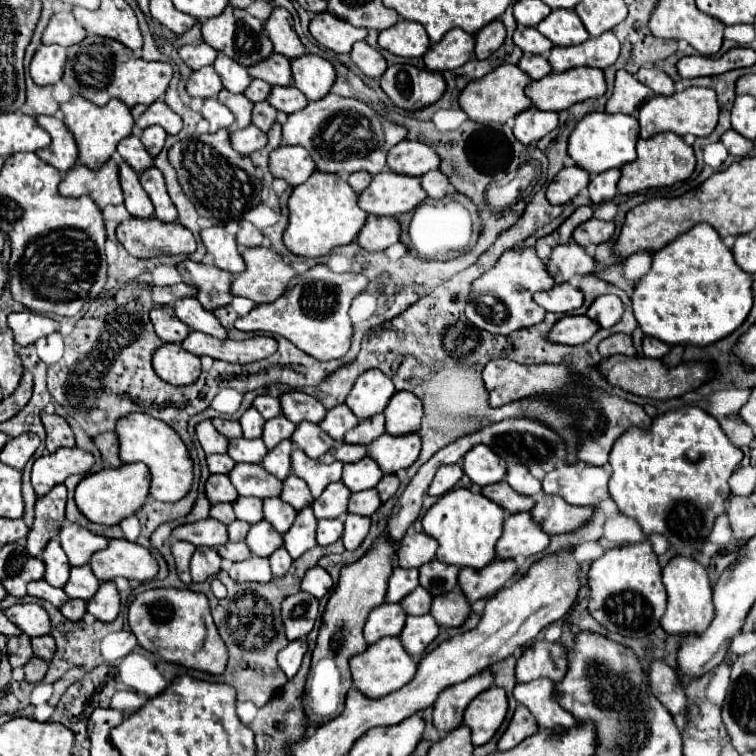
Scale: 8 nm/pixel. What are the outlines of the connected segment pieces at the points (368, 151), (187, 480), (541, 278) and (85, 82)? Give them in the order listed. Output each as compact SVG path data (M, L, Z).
M329 93L319 101L311 101L305 109L291 113L283 125L283 141L287 145L305 147L323 173L349 175L355 171L367 171L377 175L385 167L387 151L399 141L407 139L407 129L403 125L391 123L391 139L385 135L385 119L373 111L369 105L357 99L345 99Z
M131 413L117 423L117 435L121 443L123 463L145 463L151 473L151 495L163 503L175 503L183 499L193 485L193 461L181 441L181 437L163 421L147 413Z
M525 247L523 251L505 251L497 265L487 271L485 275L481 275L479 279L473 281L471 285L471 293L467 297L467 305L465 305L465 317L479 329L491 333L491 335L509 335L517 329L523 327L531 327L543 321L545 313L543 307L535 305L533 301L533 293L543 291L543 289L551 289L555 285L555 281L547 275L545 263L535 255L535 249Z
M89 35L81 43L67 49L63 83L67 83L75 93L83 95L93 103L105 105L109 99L117 97L123 103L129 103L129 107L135 107L139 103L151 105L153 101L157 101L165 93L171 77L173 67L169 63L147 63L135 57L131 49L115 39Z

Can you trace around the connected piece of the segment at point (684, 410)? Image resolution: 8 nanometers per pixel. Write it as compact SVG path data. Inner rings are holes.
M683 405L655 417L651 429L643 431L639 427L631 427L615 441L609 455L609 463L613 467L609 493L621 513L635 519L645 535L659 533L677 547L683 547L685 543L699 543L711 533L715 519L725 511L725 503L731 497L727 481L741 459L741 449L729 441L715 417L707 415L701 407Z

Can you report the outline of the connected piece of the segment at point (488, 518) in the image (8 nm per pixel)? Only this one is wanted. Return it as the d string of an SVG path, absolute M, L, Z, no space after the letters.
M459 487L445 493L423 517L423 531L437 539L437 559L457 567L483 569L495 559L495 543L501 537L505 511L481 493Z

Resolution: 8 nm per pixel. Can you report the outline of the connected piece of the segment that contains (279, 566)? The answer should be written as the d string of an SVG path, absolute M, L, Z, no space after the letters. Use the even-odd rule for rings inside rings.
M281 547L281 549L277 549L277 551L271 555L269 563L271 563L271 573L273 573L273 577L283 577L283 575L289 571L293 559L291 559L289 553Z

